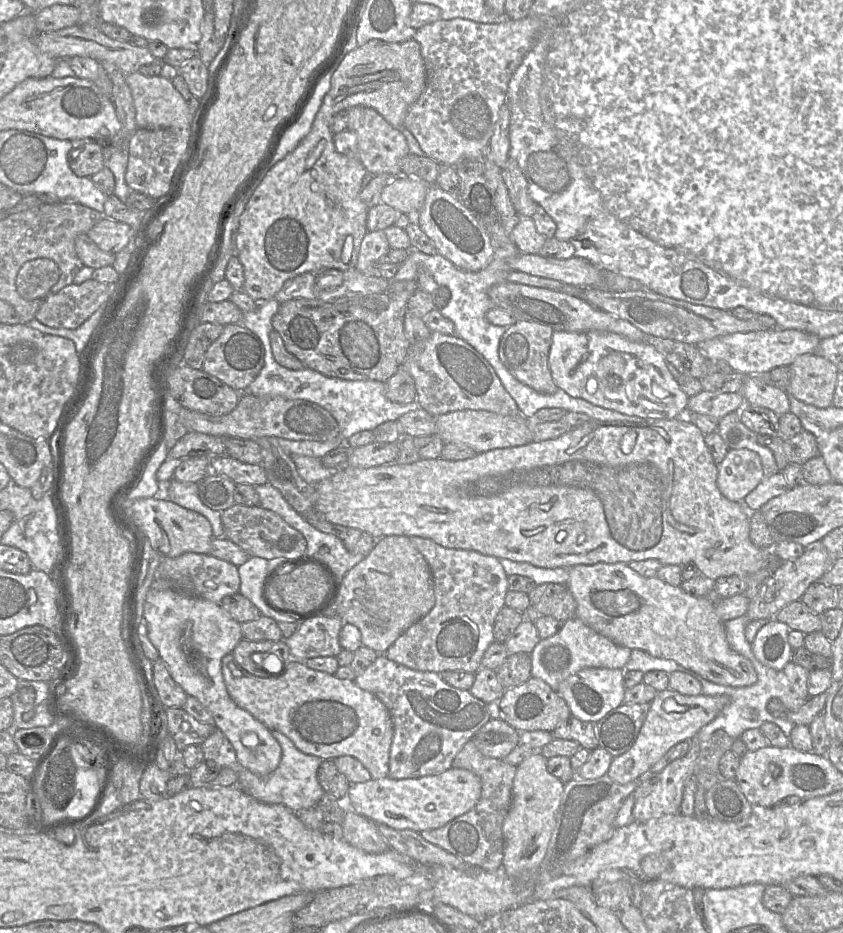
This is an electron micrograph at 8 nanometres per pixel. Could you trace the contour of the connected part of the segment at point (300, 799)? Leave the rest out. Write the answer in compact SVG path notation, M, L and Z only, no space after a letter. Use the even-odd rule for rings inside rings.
M271 730L273 737L282 748L281 761L271 774L257 775L247 769L238 774L237 786L260 802L282 804L293 812L315 807L326 793L319 783L317 772L322 759L315 755L301 752L283 733Z

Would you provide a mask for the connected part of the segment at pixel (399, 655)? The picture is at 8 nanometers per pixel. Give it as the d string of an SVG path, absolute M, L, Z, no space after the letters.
M409 537L426 559L434 582L435 605L387 649L388 659L418 671L476 673L494 639L494 622L505 606L508 575L499 560L476 551L444 548L431 539Z

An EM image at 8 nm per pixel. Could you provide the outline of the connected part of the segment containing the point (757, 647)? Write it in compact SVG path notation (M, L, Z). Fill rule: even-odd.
M775 618L769 619L751 644L755 657L765 666L782 671L791 661L794 651L788 642L789 632L787 624Z

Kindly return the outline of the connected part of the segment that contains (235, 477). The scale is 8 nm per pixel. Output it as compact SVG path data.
M232 457L210 458L210 463L217 475L226 475L235 484L244 483L257 486L268 482L265 469L261 464L247 464Z

